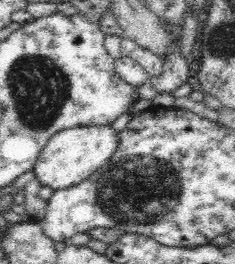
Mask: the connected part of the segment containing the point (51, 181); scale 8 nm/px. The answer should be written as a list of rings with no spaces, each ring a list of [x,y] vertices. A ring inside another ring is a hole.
[[[112,125],[77,126],[60,131],[50,137],[46,146],[42,148],[32,170],[34,178],[40,181],[41,186],[46,185],[54,190],[76,186],[112,158],[116,148],[118,133],[112,129]]]

